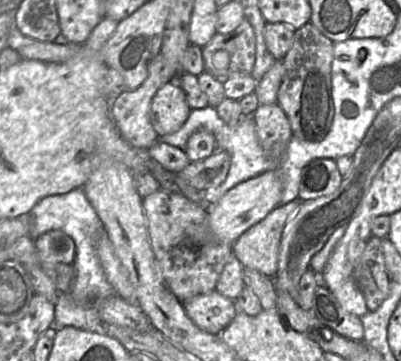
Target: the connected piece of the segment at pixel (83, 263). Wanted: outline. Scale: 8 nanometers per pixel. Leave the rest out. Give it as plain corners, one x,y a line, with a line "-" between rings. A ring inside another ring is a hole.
82,188
73,189
64,194
51,195
39,200
30,210
30,231
28,237
35,239
40,234
61,230
70,236
75,244
75,258
72,263
75,275
68,291
59,293
54,304
54,326
56,328
72,326
78,329
105,334
104,322
99,315
99,306
103,300
116,295
108,283
100,263
96,244
104,225
88,201

